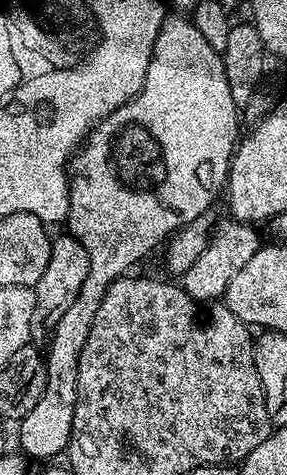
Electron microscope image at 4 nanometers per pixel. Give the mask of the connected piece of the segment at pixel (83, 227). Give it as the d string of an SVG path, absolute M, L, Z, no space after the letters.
M171 16L161 20L150 67L138 95L106 115L88 134L70 162L66 225L72 228L69 229L71 236L77 237L82 247L86 247L88 278L82 283L78 299L74 299L74 307L66 310L62 319L51 326L52 338L46 348L46 391L42 391L42 399L38 399L32 410L18 422L19 448L32 459L56 457L59 453L61 456L67 450L78 395L78 359L108 285L117 277L125 276L131 270L128 268L138 264L156 244L167 242L173 233L209 212L216 196L219 193L221 196L228 183L228 168L232 166L232 155L238 144L238 106L230 99L223 56L206 43L202 31L198 31L187 16Z

